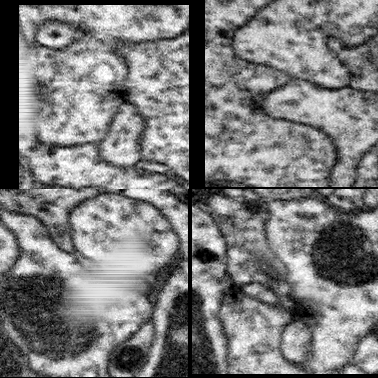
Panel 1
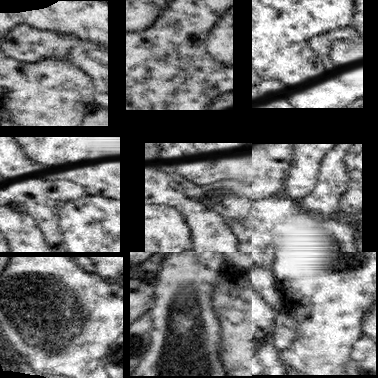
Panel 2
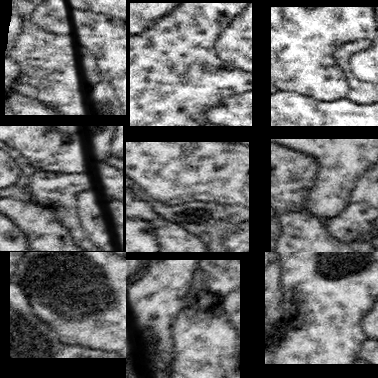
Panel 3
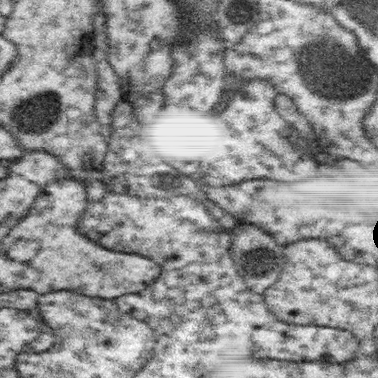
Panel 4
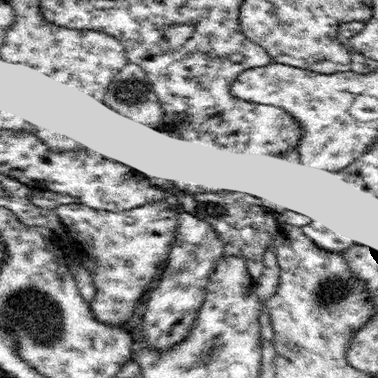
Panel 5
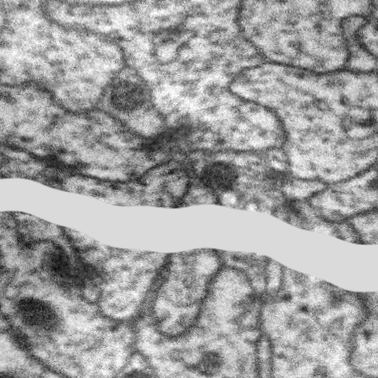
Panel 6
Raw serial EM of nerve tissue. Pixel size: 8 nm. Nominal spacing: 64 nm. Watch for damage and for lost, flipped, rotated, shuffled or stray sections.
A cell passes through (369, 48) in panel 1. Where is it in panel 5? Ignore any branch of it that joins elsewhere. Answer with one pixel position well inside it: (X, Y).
(362, 65)

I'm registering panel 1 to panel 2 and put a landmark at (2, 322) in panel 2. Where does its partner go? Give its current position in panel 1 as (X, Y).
(6, 320)

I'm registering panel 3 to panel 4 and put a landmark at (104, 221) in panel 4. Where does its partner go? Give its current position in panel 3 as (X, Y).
(284, 174)

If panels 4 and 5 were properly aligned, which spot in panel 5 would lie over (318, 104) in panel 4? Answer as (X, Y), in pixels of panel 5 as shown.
(54, 281)

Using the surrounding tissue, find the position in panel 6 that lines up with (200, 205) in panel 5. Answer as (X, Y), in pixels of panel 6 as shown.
(207, 171)

